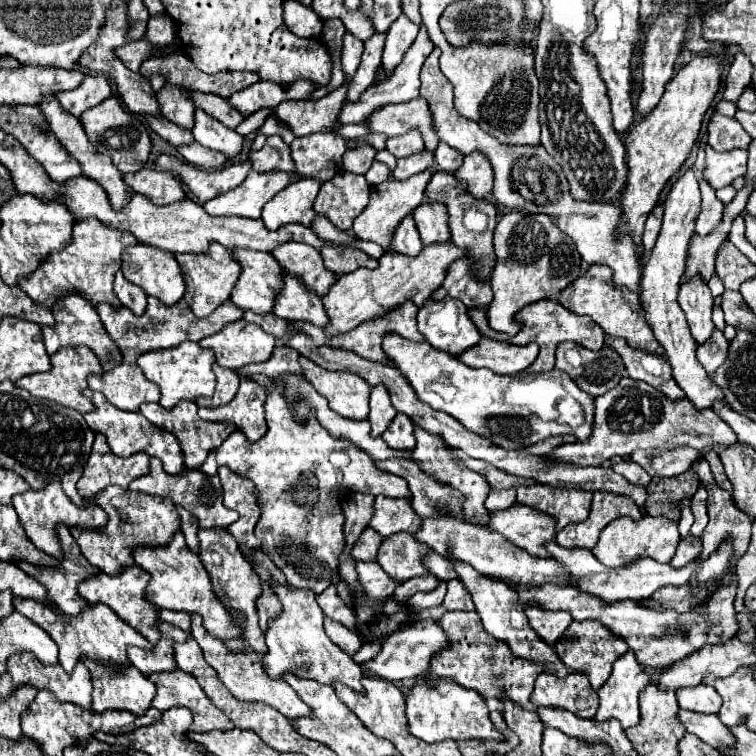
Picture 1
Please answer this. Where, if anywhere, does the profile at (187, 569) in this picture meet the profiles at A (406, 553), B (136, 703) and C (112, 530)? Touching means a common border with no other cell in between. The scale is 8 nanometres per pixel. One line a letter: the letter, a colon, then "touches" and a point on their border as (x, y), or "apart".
A: apart
B: apart
C: touches (153, 545)

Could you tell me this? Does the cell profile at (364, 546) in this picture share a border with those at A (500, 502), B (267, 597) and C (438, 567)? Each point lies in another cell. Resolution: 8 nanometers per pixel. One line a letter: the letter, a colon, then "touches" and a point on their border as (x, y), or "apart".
A: apart
B: apart
C: apart

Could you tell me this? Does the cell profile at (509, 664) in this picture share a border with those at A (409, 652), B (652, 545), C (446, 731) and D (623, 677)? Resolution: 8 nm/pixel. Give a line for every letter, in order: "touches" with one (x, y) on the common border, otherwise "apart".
A: touches (444, 648)
B: apart
C: touches (455, 682)
D: apart

